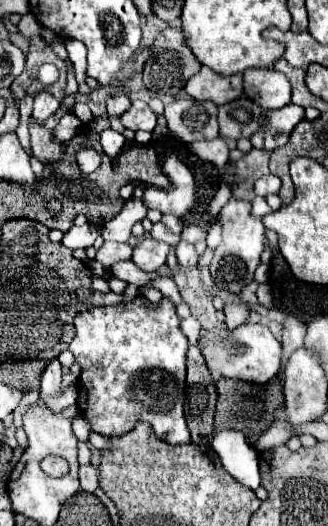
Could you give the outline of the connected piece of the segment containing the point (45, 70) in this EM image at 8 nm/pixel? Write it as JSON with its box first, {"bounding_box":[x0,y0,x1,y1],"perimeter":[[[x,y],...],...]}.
{"bounding_box":[36,64,60,86],"perimeter":[[[42,64],[38,68],[38,74],[36,74],[36,80],[40,86],[52,86],[58,82],[58,76],[60,76],[60,70],[58,66],[54,64]]]}

